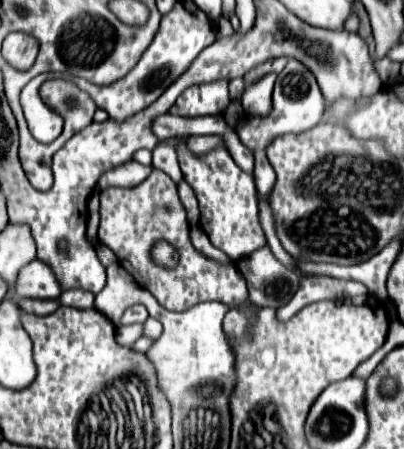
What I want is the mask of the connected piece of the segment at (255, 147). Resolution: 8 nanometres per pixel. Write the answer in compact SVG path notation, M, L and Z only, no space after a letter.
M290 60L286 68L278 74L276 84L274 84L274 94L272 94L272 110L266 118L246 118L246 122L240 124L236 130L240 136L240 142L248 146L248 150L254 154L254 178L256 178L256 188L268 198L272 184L276 180L276 174L272 166L268 164L266 158L266 146L280 134L298 134L314 128L324 114L324 98L322 92L316 84L314 74L298 60Z

